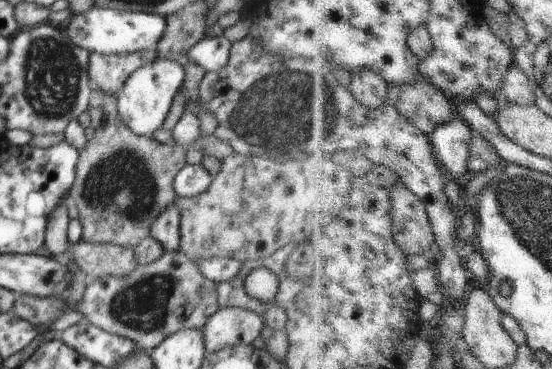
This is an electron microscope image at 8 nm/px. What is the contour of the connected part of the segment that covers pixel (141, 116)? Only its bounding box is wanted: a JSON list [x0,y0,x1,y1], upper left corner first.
[116,55,185,137]

